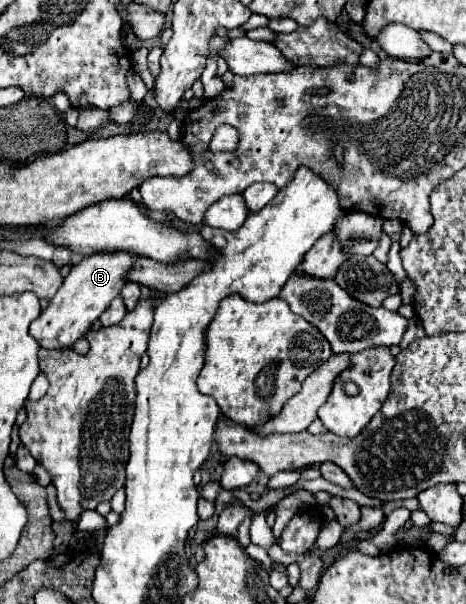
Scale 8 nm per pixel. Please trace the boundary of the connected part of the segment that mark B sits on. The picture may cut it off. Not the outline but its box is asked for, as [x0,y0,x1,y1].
[30,252,140,348]

